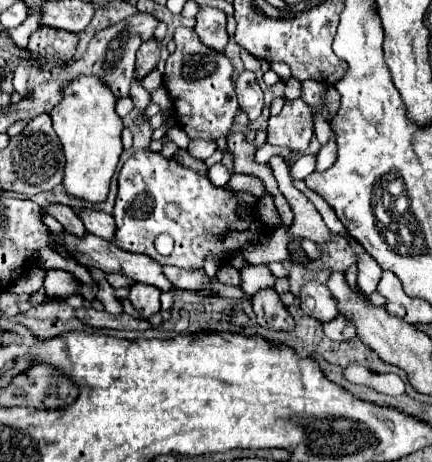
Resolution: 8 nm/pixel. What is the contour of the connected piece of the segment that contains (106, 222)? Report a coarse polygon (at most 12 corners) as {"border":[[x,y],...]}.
{"border":[[79,208],[87,232],[111,240],[115,220],[95,208]]}

